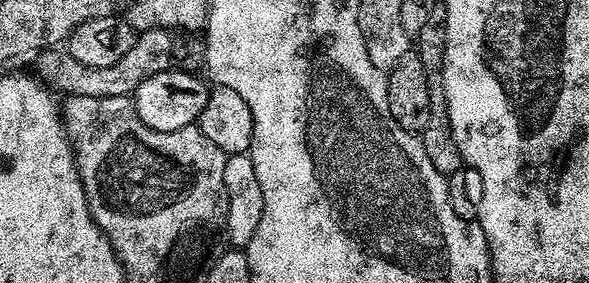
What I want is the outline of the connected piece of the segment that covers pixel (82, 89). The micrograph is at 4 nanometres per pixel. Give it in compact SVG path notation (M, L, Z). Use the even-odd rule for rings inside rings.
M154 27L148 31L138 32L133 49L117 61L117 65L81 65L81 61L73 61L63 49L48 49L38 52L40 80L52 92L60 96L80 95L81 97L121 97L134 96L141 81L149 81L157 73L177 71L180 69L199 69L204 66L204 44L195 37L177 31L167 31L163 27ZM199 67L199 68L195 68ZM60 91L60 92L59 92Z

